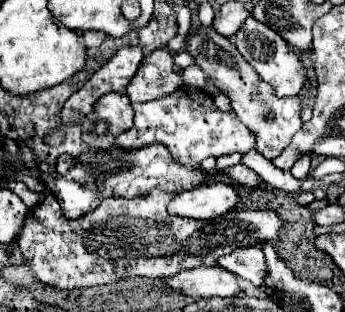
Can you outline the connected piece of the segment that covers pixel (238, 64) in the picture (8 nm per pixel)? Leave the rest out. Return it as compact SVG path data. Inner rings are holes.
M198 28L194 36L188 38L188 52L196 58L196 64L206 72L208 78L230 98L230 104L236 112L236 116L256 134L256 150L272 160L282 150L290 146L292 136L302 128L300 120L300 98L276 98L274 90L264 84L254 68L238 54L236 46L220 36L214 28Z

